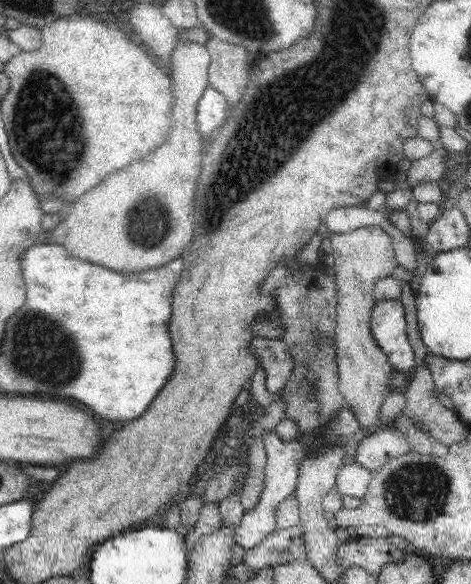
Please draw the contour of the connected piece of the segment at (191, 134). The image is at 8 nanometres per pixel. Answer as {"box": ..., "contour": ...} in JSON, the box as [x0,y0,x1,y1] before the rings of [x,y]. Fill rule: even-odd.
{"box":[51,42,211,275],"contour":[[[179,42],[171,52],[171,62],[173,63],[173,71],[171,71],[170,82],[172,83],[174,106],[172,109],[172,129],[166,145],[163,145],[163,148],[155,149],[155,151],[153,151],[151,155],[147,155],[147,157],[145,157],[145,161],[141,161],[139,165],[135,163],[135,165],[131,165],[131,169],[127,169],[127,171],[123,171],[123,173],[113,173],[113,175],[111,175],[111,177],[107,177],[107,179],[105,179],[101,185],[97,185],[97,187],[87,191],[87,193],[83,194],[74,204],[72,204],[69,215],[55,229],[51,230],[51,232],[53,232],[53,238],[51,241],[56,241],[56,243],[65,247],[65,249],[67,249],[72,256],[89,261],[95,265],[103,266],[111,271],[115,271],[115,273],[125,275],[143,274],[144,271],[159,269],[159,267],[163,267],[170,261],[173,261],[175,258],[182,256],[184,247],[191,241],[191,238],[194,234],[195,181],[197,181],[197,176],[199,175],[200,170],[200,161],[202,158],[200,153],[203,151],[206,141],[203,137],[201,137],[200,132],[198,131],[198,125],[196,122],[196,107],[197,100],[199,99],[201,92],[204,90],[204,87],[209,84],[207,79],[207,69],[209,69],[211,58],[209,58],[208,51],[204,48],[204,46]]]}

